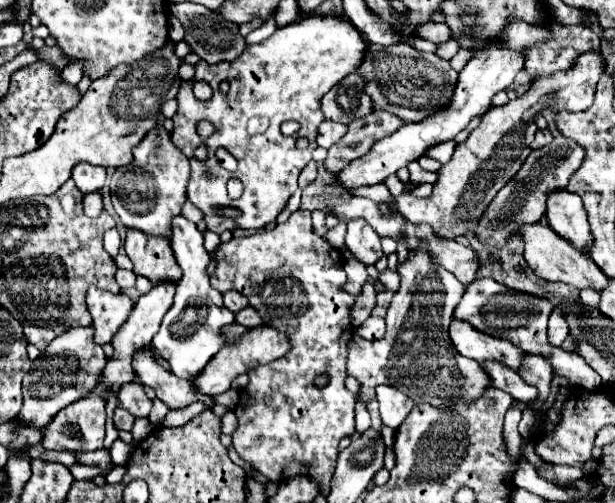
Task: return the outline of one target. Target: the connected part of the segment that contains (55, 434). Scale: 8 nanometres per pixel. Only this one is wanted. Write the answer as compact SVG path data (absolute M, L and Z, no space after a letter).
M90 394L84 400L76 400L76 404L68 404L68 408L62 408L48 422L48 426L44 428L42 446L46 450L66 450L66 452L74 452L74 454L100 450L104 446L104 422L106 422L104 400L100 400L100 396Z

